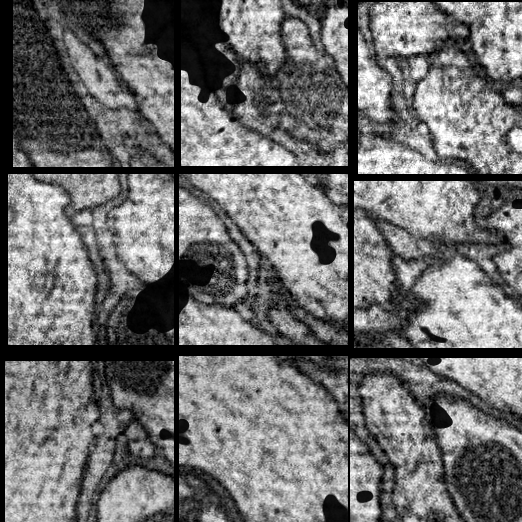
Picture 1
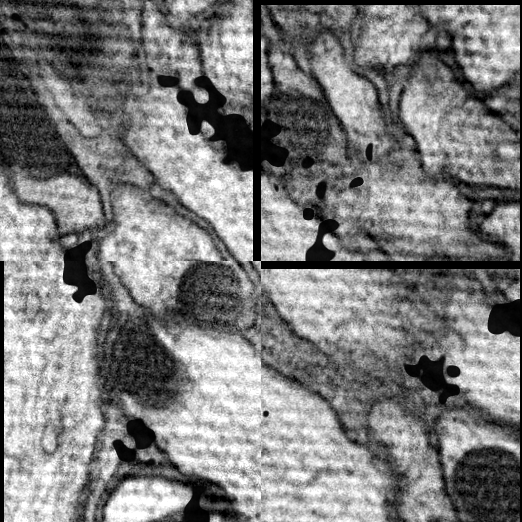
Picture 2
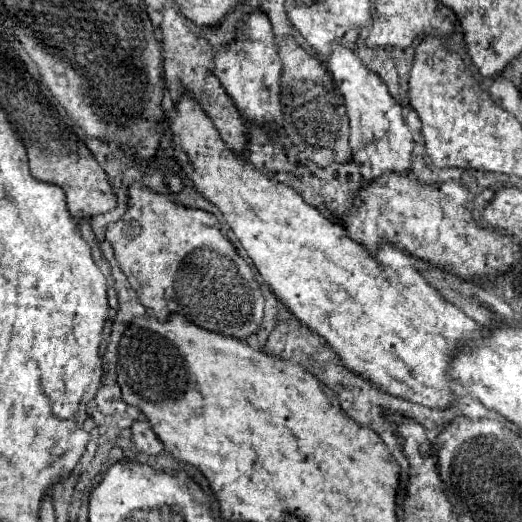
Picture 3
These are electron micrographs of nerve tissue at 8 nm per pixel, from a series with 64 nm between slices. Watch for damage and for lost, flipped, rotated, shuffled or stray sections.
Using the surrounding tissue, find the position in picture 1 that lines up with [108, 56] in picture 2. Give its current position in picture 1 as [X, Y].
[134, 31]

